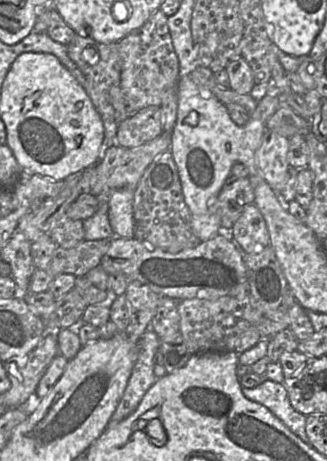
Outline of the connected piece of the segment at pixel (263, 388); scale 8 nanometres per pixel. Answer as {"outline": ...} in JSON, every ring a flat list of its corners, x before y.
{"outline":[[264,379,254,388,242,387,242,393,247,399,267,407,294,434,305,443,310,444,305,430,307,416,292,407,283,383]]}

